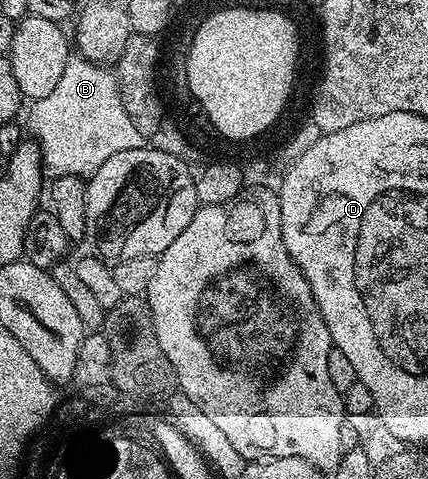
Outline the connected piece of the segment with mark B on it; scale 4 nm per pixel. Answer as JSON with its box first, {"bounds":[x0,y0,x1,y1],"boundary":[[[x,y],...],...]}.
{"bounds":[28,57,144,177],"boundary":[[[71,57],[64,65],[64,74],[48,97],[29,104],[28,131],[42,154],[42,166],[51,176],[79,175],[89,177],[116,153],[140,149],[144,139],[132,125],[121,101],[117,76],[109,66],[81,57]]]}

